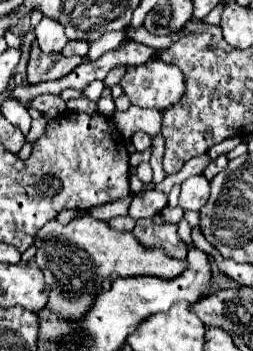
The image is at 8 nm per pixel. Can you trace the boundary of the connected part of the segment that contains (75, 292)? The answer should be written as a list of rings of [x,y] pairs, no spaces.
[[[76,215],[68,225],[62,225],[60,221],[52,219],[48,221],[40,233],[34,237],[36,245],[36,265],[42,269],[46,283],[50,287],[50,301],[46,305],[48,311],[56,313],[62,321],[80,321],[86,317],[90,307],[96,301],[96,295],[102,291],[102,281],[111,276],[129,277],[142,275],[156,275],[156,277],[176,277],[180,271],[186,269],[186,261],[176,261],[164,255],[160,249],[144,249],[130,233],[118,233],[114,231],[106,221],[98,221],[94,217]]]

